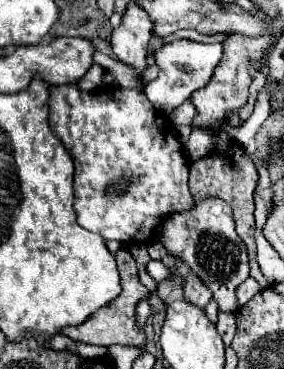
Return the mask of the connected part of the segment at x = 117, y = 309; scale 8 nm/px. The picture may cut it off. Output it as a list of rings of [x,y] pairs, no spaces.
[[[118,250],[114,256],[116,256],[118,270],[120,270],[120,286],[122,286],[120,296],[118,296],[116,300],[112,300],[112,304],[106,304],[104,308],[96,310],[84,324],[62,328],[60,334],[68,336],[68,338],[72,338],[72,340],[76,340],[76,342],[84,342],[84,344],[100,344],[100,346],[112,346],[112,344],[144,346],[144,332],[136,328],[134,308],[136,308],[138,300],[148,294],[148,290],[140,284],[138,266],[136,266],[136,260],[132,258],[132,254],[126,252],[126,250]]]

